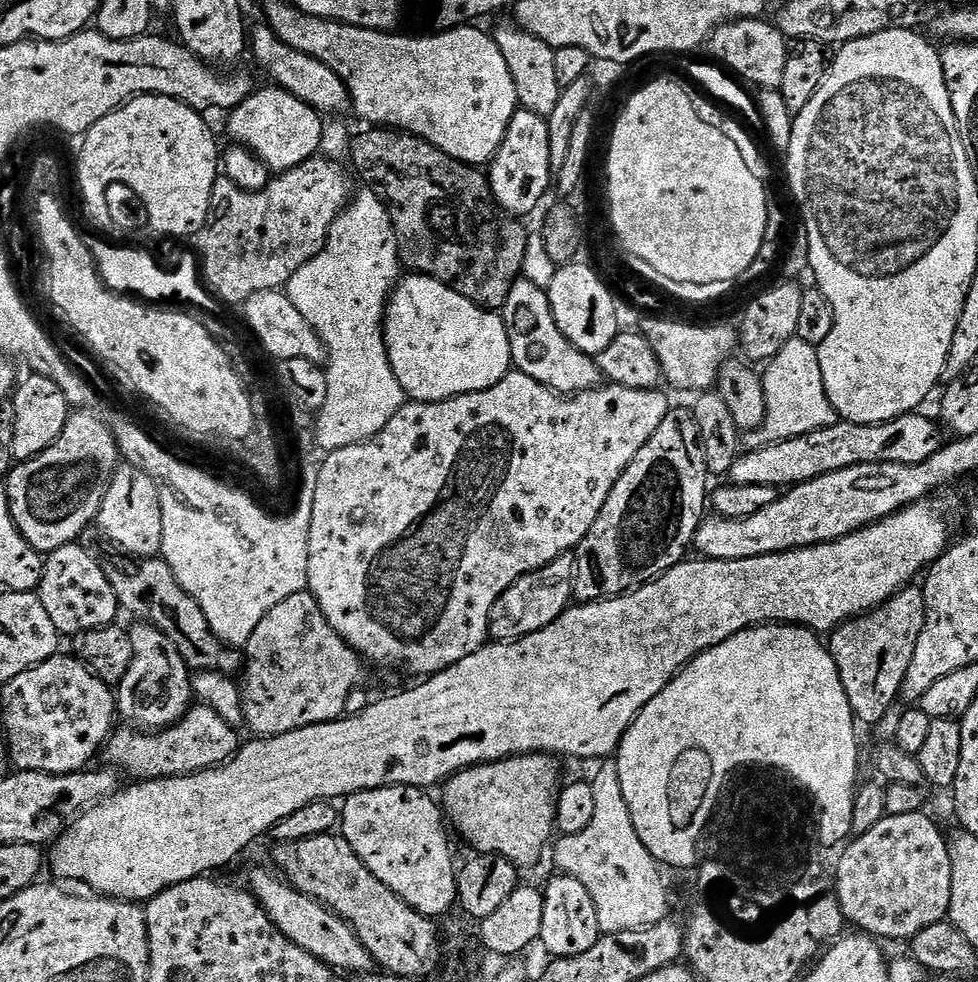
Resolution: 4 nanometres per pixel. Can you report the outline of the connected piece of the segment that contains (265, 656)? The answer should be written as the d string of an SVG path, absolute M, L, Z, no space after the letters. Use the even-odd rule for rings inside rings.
M305 590L290 594L286 602L278 602L278 606L274 606L274 610L270 610L270 614L258 622L258 630L254 630L248 639L246 663L242 668L244 680L240 684L244 724L252 731L253 737L267 738L341 719L346 698L350 698L354 689L361 687L364 668L366 664L360 653L332 629L311 592Z

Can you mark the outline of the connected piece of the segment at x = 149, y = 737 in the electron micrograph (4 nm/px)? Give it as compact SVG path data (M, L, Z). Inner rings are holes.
M197 703L170 728L144 731L135 726L117 727L109 736L102 756L116 770L125 768L137 772L144 780L158 780L162 776L193 776L207 768L228 763L242 747L242 739L235 727L226 722L209 704Z

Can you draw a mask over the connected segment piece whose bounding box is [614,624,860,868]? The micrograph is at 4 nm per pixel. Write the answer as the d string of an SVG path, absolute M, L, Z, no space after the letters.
M758 624L755 628L747 628L706 650L702 655L695 656L681 672L672 679L634 718L634 722L626 730L618 751L615 753L616 769L622 786L622 798L626 798L626 806L630 810L630 818L634 822L634 830L638 830L638 838L642 838L642 846L650 850L657 864L672 868L688 868L697 863L696 847L702 844L705 835L700 824L707 817L708 808L713 802L712 785L724 781L724 772L732 769L732 764L740 764L746 758L763 758L767 761L785 763L806 782L810 782L814 790L818 790L821 801L826 803L826 822L822 822L822 834L826 838L836 838L844 842L852 836L852 811L858 787L856 771L860 768L860 748L856 745L857 721L852 714L852 707L846 698L846 690L842 686L842 678L838 674L838 666L834 662L829 645L824 644L819 635L810 628L802 628L799 624Z

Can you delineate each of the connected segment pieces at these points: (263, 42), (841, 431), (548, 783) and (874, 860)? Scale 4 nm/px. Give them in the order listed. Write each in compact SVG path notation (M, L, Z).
M260 22L256 29L254 27L251 29L250 56L251 52L257 66L272 79L269 81L275 87L294 94L294 98L302 98L306 106L316 109L321 114L349 111L348 91L342 78L338 78L338 74L334 74L330 66L318 62L318 58L307 56L302 54L302 50L286 46L286 42L282 42L282 38L278 38L278 34L274 34L274 30L268 27L267 23Z
M920 410L907 412L881 424L854 424L840 420L830 427L819 428L793 439L755 447L754 451L745 451L737 456L734 466L730 466L727 479L738 486L774 486L787 490L814 478L822 478L827 472L846 470L859 464L921 464L942 446L941 425L922 413Z
M533 752L508 756L504 760L495 760L493 764L475 764L473 768L464 768L448 777L443 785L442 811L451 827L456 827L464 835L465 842L477 853L492 852L495 856L506 857L517 866L532 864L547 846L548 839L550 844L554 836L556 793L562 784L559 763L561 761L555 755Z
M924 812L884 816L874 830L855 837L843 845L844 853L836 865L836 898L840 902L844 919L853 929L873 938L911 941L926 926L934 926L945 919L950 906L952 863L948 853L948 840L940 828Z

